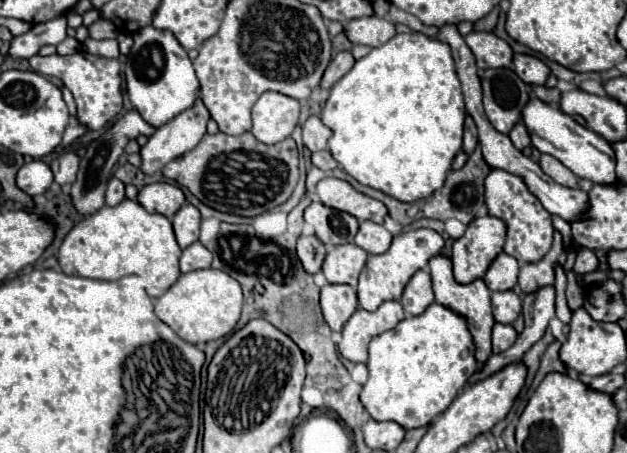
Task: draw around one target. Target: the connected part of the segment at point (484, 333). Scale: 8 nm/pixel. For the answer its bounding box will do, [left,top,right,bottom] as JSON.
[427,255,495,361]

